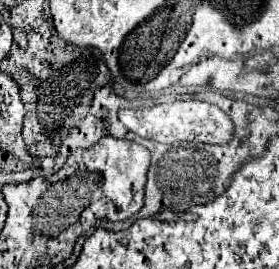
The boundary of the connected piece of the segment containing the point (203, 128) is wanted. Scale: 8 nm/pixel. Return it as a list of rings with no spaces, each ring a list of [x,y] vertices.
[[[177,101],[177,103],[147,107],[147,109],[123,109],[119,111],[119,119],[129,131],[159,143],[189,141],[189,143],[225,145],[227,141],[233,139],[233,121],[215,105],[205,101]]]

